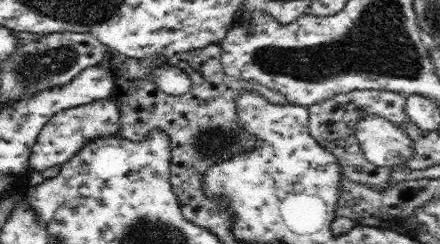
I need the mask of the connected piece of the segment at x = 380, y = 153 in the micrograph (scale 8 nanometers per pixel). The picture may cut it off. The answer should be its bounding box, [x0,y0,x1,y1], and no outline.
[355,115,414,166]

